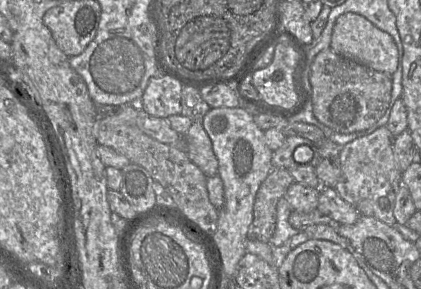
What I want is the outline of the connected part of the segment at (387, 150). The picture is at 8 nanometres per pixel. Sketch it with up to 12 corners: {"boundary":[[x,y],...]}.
{"boundary":[[386,126],[342,147],[339,196],[396,227],[401,185]]}

